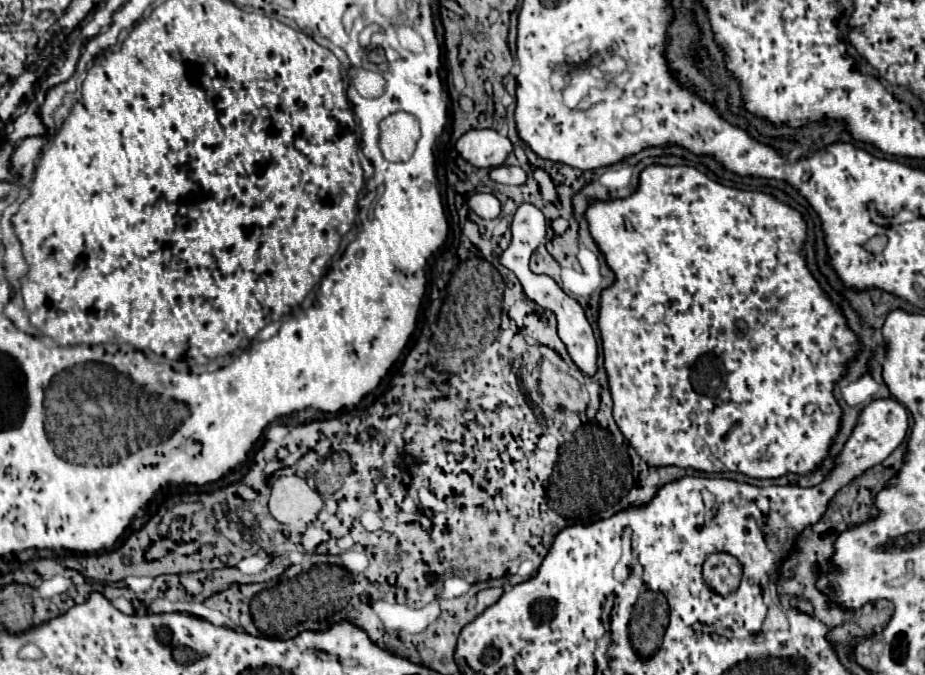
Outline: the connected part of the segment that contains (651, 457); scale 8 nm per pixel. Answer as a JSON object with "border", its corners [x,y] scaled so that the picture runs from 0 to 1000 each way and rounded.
{"border":[[[701,244],[690,265],[690,277],[681,292],[657,298],[638,295],[634,310],[638,348],[666,410],[664,419],[651,431],[646,464],[653,547],[657,553],[666,630],[692,677],[703,689],[733,689],[772,702],[798,698],[817,710],[839,710],[852,701],[880,701],[893,683],[895,665],[902,659],[910,633],[910,603],[902,588],[902,570],[915,556],[917,535],[928,529],[932,520],[932,505],[923,505],[923,490],[917,484],[910,458],[902,452],[871,396],[871,324],[867,316],[835,289],[778,274],[752,247]]]}

